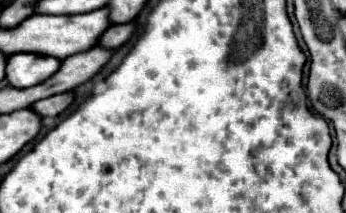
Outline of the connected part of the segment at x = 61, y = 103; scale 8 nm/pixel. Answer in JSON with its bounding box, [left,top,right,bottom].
[32,93,74,117]

